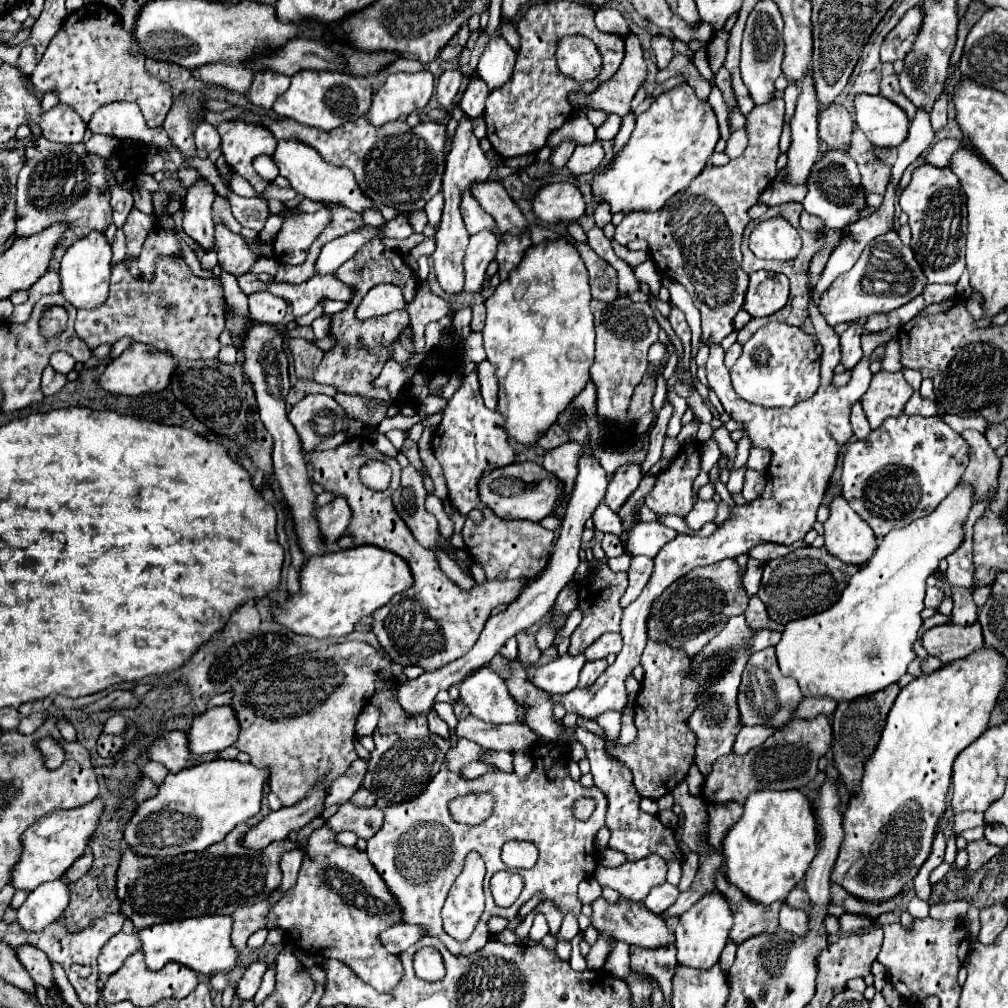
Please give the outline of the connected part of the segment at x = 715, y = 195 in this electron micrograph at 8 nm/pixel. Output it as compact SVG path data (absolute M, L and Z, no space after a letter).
M774 98L764 104L764 108L754 108L746 118L750 142L740 158L730 160L722 168L708 164L704 172L684 188L684 192L672 196L672 200L668 200L658 212L628 212L616 226L614 240L618 244L644 238L658 268L688 290L694 306L702 314L702 344L706 346L720 344L734 330L732 320L744 304L748 274L742 270L740 242L744 228L750 222L750 206L758 202L760 192L772 182L772 178L776 178L782 122L782 98Z

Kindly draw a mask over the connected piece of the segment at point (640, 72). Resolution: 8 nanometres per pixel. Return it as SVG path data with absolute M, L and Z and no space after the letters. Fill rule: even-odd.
M634 34L626 36L626 56L612 80L596 88L592 96L576 96L576 108L580 110L604 110L624 118L630 112L630 102L636 90L646 80L646 60L642 56L640 42Z

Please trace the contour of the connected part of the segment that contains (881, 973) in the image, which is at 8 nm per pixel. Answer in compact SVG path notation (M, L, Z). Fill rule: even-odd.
M875 961L871 968L871 973L874 976L874 986L878 992L881 992L884 986L889 982L889 977L887 977L888 972L886 968Z

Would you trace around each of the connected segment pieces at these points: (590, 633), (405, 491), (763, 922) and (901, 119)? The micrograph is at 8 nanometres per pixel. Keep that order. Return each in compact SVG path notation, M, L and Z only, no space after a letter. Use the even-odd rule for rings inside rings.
M586 560L590 566L590 574L582 580L574 580L578 584L578 610L582 612L580 626L570 636L570 648L568 654L582 654L588 644L592 644L598 636L604 632L620 632L620 598L622 598L622 572L612 572L606 564L606 560ZM594 570L594 572L592 572Z
M414 466L402 468L402 484L392 496L394 506L400 512L402 520L408 524L414 538L420 542L420 546L430 550L430 548L440 548L440 544L438 544L438 522L424 508L426 496L428 492L416 468Z
M724 872L716 874L716 888L728 898L730 908L734 912L734 926L730 930L730 938L740 944L748 936L774 932L778 930L778 910L780 906L774 904L756 904L748 896L740 894L740 890L728 882Z
M860 94L854 98L856 124L876 148L896 148L908 138L908 116L884 96Z

